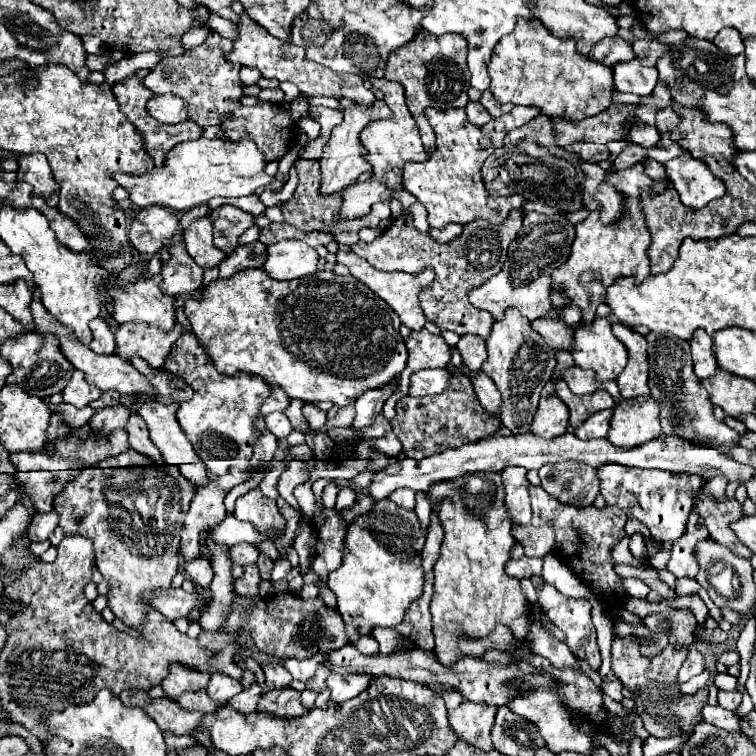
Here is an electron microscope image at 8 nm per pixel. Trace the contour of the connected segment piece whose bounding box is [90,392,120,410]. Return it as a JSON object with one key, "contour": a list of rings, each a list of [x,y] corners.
{"contour":[[[104,392],[96,402],[92,402],[90,404],[90,408],[94,408],[94,410],[100,410],[100,408],[106,408],[106,406],[112,406],[112,404],[118,404],[118,394],[116,392]]]}

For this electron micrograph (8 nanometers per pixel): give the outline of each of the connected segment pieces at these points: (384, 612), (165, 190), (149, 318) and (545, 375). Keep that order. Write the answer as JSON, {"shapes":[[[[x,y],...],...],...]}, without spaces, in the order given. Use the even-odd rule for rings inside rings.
{"shapes":[[[[392,500],[374,502],[368,514],[356,516],[348,526],[346,554],[342,566],[328,574],[328,588],[338,598],[338,610],[346,622],[348,640],[352,644],[362,636],[372,636],[376,626],[398,626],[404,618],[404,610],[422,596],[424,538],[426,532],[416,512],[396,506]]],[[[200,138],[172,148],[162,168],[154,168],[152,172],[146,172],[142,176],[116,172],[114,180],[130,192],[130,200],[140,208],[164,206],[174,212],[186,212],[194,206],[206,204],[214,196],[240,198],[272,184],[274,176],[268,176],[264,172],[266,164],[268,162],[264,154],[256,148],[256,142],[252,140],[230,142],[226,138],[220,140]]],[[[158,276],[150,280],[138,278],[126,286],[106,286],[114,300],[116,322],[136,320],[152,326],[160,326],[164,332],[170,332],[176,326],[176,308],[174,298],[162,294]]],[[[510,308],[504,314],[504,320],[494,320],[492,332],[486,340],[488,358],[482,364],[482,372],[488,374],[494,384],[498,386],[502,394],[502,414],[500,420],[504,426],[508,426],[514,434],[526,434],[530,432],[532,414],[536,412],[540,392],[544,384],[552,378],[552,370],[556,364],[556,354],[548,344],[544,344],[542,336],[536,336],[532,332],[532,326],[516,308]]]]}

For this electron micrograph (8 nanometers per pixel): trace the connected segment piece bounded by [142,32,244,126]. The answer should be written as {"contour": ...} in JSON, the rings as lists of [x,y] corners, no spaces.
{"contour":[[[212,34],[204,44],[188,50],[178,58],[162,58],[150,72],[144,76],[144,86],[152,94],[174,94],[188,104],[188,118],[196,120],[198,126],[220,126],[222,120],[228,120],[236,108],[242,108],[242,82],[240,82],[240,64],[226,60],[226,52],[232,52],[232,42],[220,34]]]}

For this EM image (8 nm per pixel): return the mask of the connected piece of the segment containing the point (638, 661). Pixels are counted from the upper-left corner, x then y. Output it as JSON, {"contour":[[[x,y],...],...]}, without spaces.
{"contour":[[[626,636],[616,638],[612,642],[612,672],[622,680],[622,684],[634,694],[636,712],[644,722],[644,728],[654,738],[688,738],[694,732],[694,726],[704,722],[700,716],[702,708],[708,704],[708,690],[702,688],[696,694],[682,694],[680,684],[676,682],[678,670],[684,662],[686,650],[684,646],[672,642],[660,654],[642,656],[640,654],[640,638]]]}

